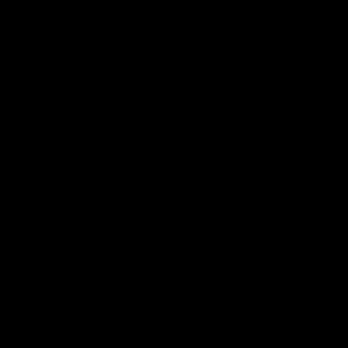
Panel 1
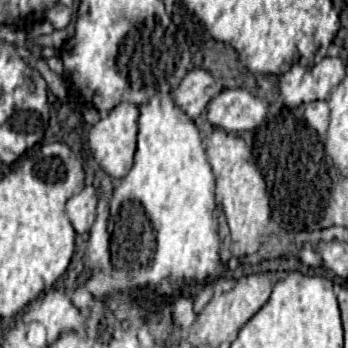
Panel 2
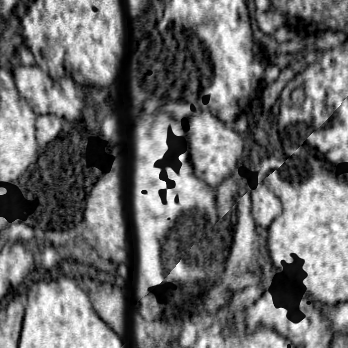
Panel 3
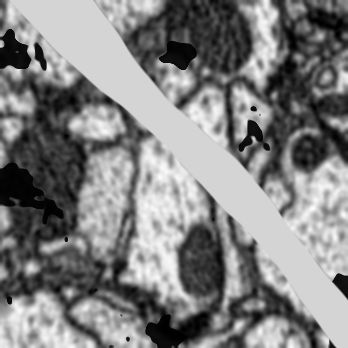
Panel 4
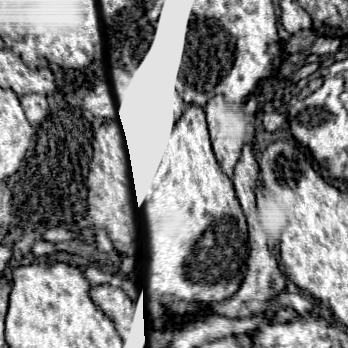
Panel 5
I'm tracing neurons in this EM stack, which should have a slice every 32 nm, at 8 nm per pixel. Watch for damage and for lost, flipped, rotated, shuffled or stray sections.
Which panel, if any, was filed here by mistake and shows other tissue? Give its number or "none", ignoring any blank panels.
none

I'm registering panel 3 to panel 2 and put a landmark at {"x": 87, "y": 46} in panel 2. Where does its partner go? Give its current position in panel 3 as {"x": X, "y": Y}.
{"x": 240, "y": 53}

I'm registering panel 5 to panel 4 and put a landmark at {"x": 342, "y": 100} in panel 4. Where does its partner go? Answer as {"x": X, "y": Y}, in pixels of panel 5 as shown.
{"x": 318, "y": 110}

